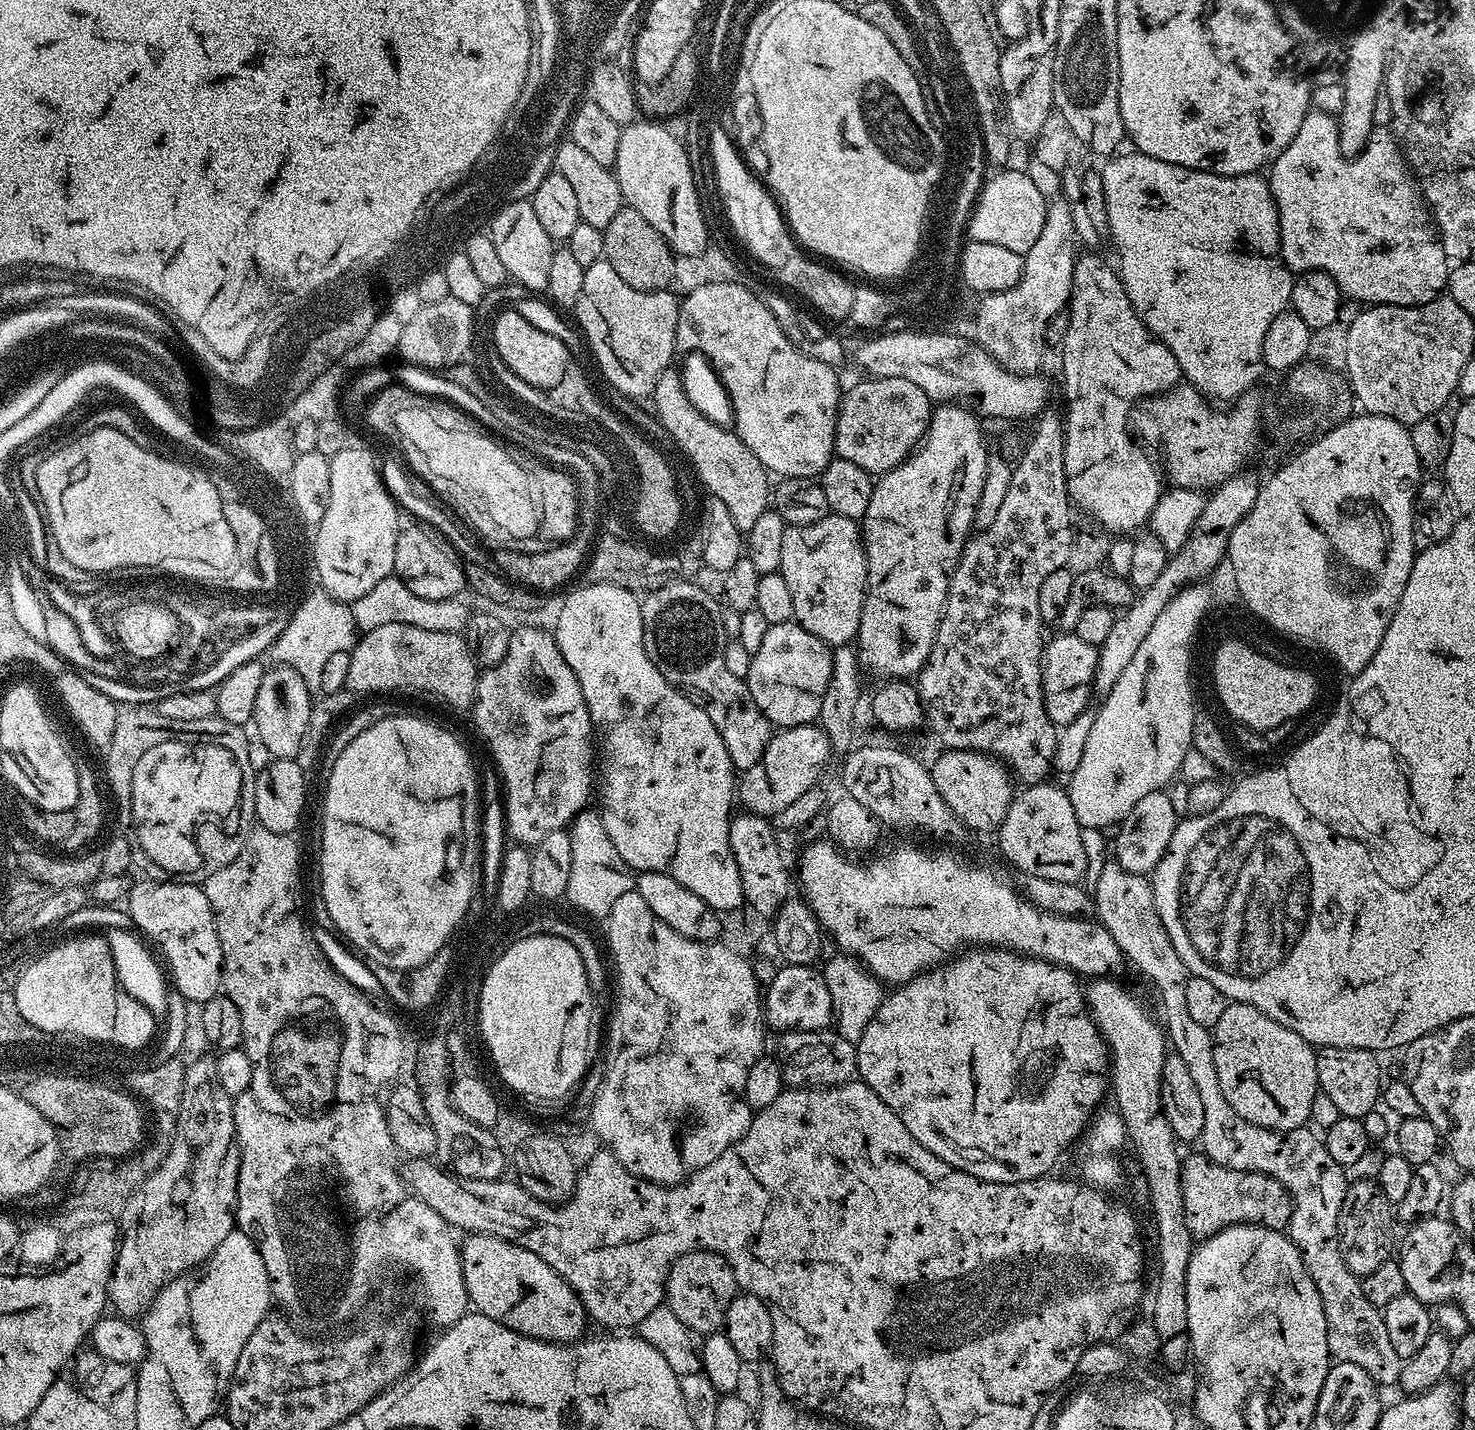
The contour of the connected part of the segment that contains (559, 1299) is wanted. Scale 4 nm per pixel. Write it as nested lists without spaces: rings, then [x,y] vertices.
[[[468,1234],[460,1244],[460,1261],[469,1305],[486,1318],[494,1318],[494,1322],[514,1330],[519,1336],[549,1340],[555,1344],[571,1344],[585,1335],[584,1327],[589,1327],[590,1321],[578,1294],[553,1268],[546,1266],[538,1254],[530,1254],[530,1250],[497,1236]]]

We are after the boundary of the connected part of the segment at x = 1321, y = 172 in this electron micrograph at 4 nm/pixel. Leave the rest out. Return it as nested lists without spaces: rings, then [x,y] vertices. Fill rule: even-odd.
[[[1310,110],[1306,114],[1306,118],[1302,118],[1302,126],[1298,126],[1298,134],[1294,134],[1294,142],[1290,142],[1290,146],[1286,146],[1286,150],[1282,150],[1282,154],[1278,154],[1278,158],[1273,160],[1270,165],[1270,171],[1267,173],[1266,179],[1268,181],[1268,189],[1272,191],[1272,197],[1276,203],[1276,209],[1278,210],[1278,222],[1280,223],[1280,258],[1293,274],[1299,274],[1302,272],[1325,272],[1330,274],[1334,278],[1334,282],[1338,282],[1341,293],[1345,297],[1348,296],[1352,300],[1361,300],[1359,303],[1364,306],[1371,306],[1374,304],[1397,304],[1398,306],[1418,306],[1419,304],[1425,304],[1431,300],[1435,300],[1437,296],[1441,295],[1447,289],[1448,286],[1448,274],[1450,271],[1450,261],[1446,250],[1444,249],[1444,241],[1433,221],[1432,213],[1427,204],[1424,203],[1424,194],[1420,191],[1420,186],[1416,182],[1416,177],[1412,175],[1412,169],[1408,167],[1408,161],[1405,160],[1403,151],[1400,146],[1399,140],[1392,135],[1391,131],[1376,130],[1370,136],[1365,148],[1361,150],[1356,156],[1351,158],[1344,156],[1342,150],[1339,148],[1339,126],[1337,124],[1337,117],[1330,112],[1318,112]]]

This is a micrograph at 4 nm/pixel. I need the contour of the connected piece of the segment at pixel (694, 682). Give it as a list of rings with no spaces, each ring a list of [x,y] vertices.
[[[688,578],[677,580],[676,583],[662,586],[661,589],[649,591],[643,597],[640,609],[644,623],[646,654],[650,654],[654,666],[658,666],[662,675],[683,696],[688,696],[690,702],[706,710],[706,718],[714,722],[714,730],[718,730],[718,734],[722,734],[722,742],[726,742],[726,750],[730,754],[733,769],[743,770],[754,766],[754,762],[758,762],[758,758],[766,754],[766,746],[772,737],[774,725],[768,721],[766,714],[762,714],[762,710],[758,710],[758,702],[754,702],[746,680],[733,675],[726,667],[723,658],[726,637],[723,630],[721,601],[717,597],[716,601],[706,589],[699,588],[688,580]]]

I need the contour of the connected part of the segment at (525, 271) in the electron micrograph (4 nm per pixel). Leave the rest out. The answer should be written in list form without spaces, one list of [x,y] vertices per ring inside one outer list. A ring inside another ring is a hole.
[[[527,199],[507,204],[492,219],[490,235],[502,264],[506,266],[509,281],[521,284],[532,292],[543,293],[548,287],[550,258],[554,242],[542,227],[542,221],[534,214],[534,206]]]

